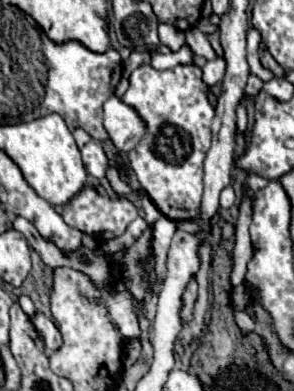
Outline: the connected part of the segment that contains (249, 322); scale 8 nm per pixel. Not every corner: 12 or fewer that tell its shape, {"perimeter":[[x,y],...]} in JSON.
{"perimeter":[[235,308],[235,324],[241,334],[255,332],[255,322],[245,310]]}

